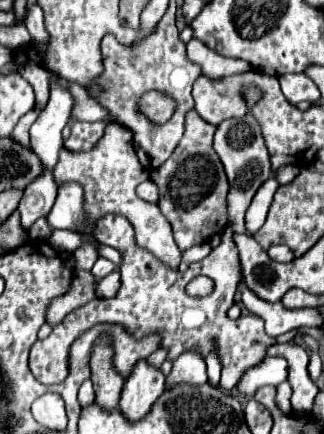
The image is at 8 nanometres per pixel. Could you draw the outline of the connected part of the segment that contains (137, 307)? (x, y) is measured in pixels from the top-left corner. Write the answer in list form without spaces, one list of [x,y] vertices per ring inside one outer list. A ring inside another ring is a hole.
[[[105,215],[95,221],[93,227],[93,237],[117,249],[121,253],[121,287],[115,297],[111,299],[93,299],[87,305],[71,311],[61,323],[57,323],[47,339],[39,339],[31,347],[31,359],[29,367],[35,379],[43,385],[53,385],[61,383],[67,377],[67,357],[69,357],[69,347],[71,343],[87,331],[95,323],[121,323],[125,325],[133,335],[147,335],[151,331],[159,331],[163,341],[161,347],[169,349],[169,361],[175,361],[183,351],[195,349],[203,357],[213,349],[213,343],[219,343],[219,359],[223,365],[221,371],[221,383],[225,389],[233,389],[239,383],[239,375],[243,371],[249,371],[255,367],[255,363],[263,361],[267,357],[267,347],[275,343],[285,343],[291,341],[299,331],[293,329],[281,337],[269,337],[265,333],[265,321],[261,317],[243,317],[243,319],[229,319],[227,311],[233,305],[233,297],[237,293],[237,287],[241,283],[241,265],[239,265],[239,255],[235,251],[235,243],[231,239],[233,231],[231,227],[225,229],[221,235],[221,245],[213,249],[213,253],[199,261],[191,263],[185,273],[175,271],[159,263],[155,255],[145,251],[135,243],[133,237],[133,227],[123,215]],[[197,275],[207,275],[213,279],[215,287],[213,293],[207,297],[191,297],[185,293],[185,285],[197,277]]]

